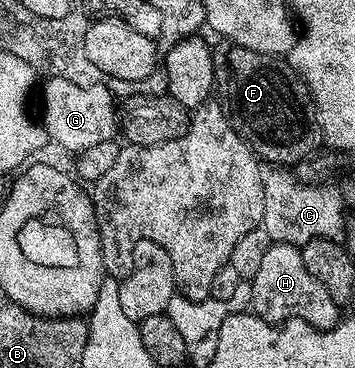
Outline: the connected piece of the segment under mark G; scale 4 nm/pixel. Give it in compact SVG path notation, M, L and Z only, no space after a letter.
M55 76L49 77L45 81L46 85L42 88L42 116L40 115L41 123L44 125L46 129L46 135L49 137L51 141L54 140L59 144L62 148L67 148L71 154L77 154L83 152L84 150L88 150L88 146L96 146L96 142L104 142L105 140L113 140L115 139L116 133L120 128L120 116L116 111L116 104L114 108L114 96L109 92L108 89L105 88L102 84L90 84L91 82L83 82L81 84L77 84L76 82L72 82L68 78L56 78Z

